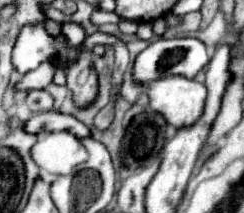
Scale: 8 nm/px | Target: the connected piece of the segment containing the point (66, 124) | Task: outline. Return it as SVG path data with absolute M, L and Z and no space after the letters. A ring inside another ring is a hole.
M45 111L45 113L35 113L35 115L31 115L27 121L25 121L25 125L23 125L23 129L27 131L27 133L31 133L31 135L37 135L37 133L45 133L45 131L71 131L73 135L77 135L79 139L81 137L89 137L91 135L91 129L89 127L85 127L79 119L75 119L75 117L71 117L71 115L63 115L63 113L59 113L59 111Z

